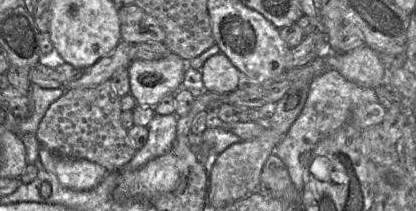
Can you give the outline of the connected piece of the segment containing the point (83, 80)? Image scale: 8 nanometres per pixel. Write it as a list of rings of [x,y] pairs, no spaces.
[[[122,40],[111,54],[89,67],[75,68],[63,63],[55,68],[58,81],[64,90],[98,86],[111,79],[119,69],[128,68],[132,62],[129,57],[131,46],[132,44]]]

